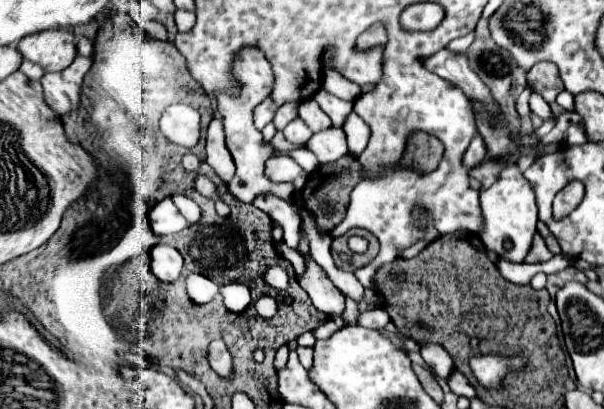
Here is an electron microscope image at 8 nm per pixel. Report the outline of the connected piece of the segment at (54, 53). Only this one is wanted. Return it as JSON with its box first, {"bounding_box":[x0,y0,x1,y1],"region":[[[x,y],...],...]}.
{"bounding_box":[18,30,76,72],"region":[[[68,30],[36,32],[18,42],[18,52],[22,58],[40,64],[46,72],[58,72],[76,56],[74,34]]]}

